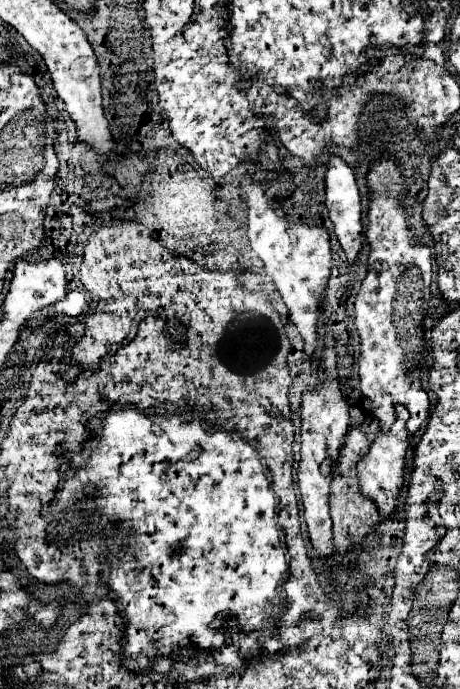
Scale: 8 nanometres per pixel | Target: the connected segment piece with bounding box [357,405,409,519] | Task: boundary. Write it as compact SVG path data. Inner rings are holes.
M397 405L397 421L393 423L389 433L379 433L379 437L373 441L371 449L367 455L363 455L357 463L359 469L359 479L361 479L361 489L363 495L373 499L375 505L379 507L379 513L387 519L391 513L397 509L397 497L405 481L405 453L409 447L409 437L405 431L405 423L409 419L409 411L403 405Z

